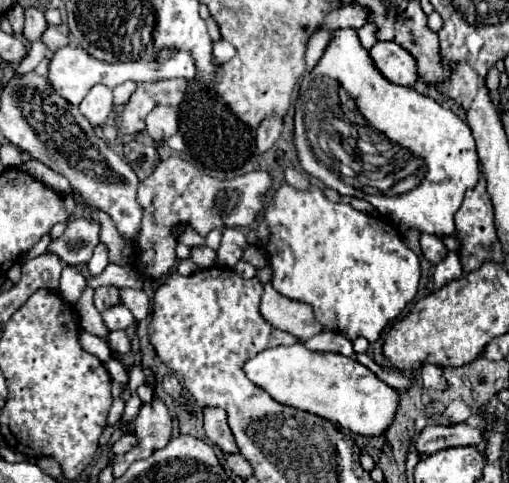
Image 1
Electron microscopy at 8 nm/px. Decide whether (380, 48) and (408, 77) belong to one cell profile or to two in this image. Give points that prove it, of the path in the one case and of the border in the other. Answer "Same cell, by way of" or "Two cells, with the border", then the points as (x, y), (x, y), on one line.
Same cell, by way of (385, 68), (405, 72)

